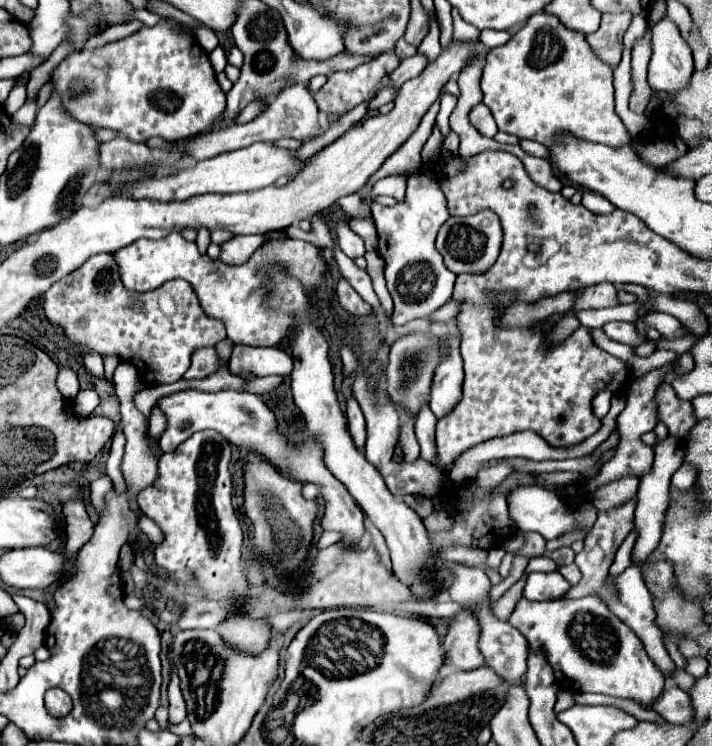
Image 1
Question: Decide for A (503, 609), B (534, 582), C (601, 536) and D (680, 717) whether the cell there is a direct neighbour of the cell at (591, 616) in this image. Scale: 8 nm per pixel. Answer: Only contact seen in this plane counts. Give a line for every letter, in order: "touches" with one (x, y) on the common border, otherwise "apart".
A: touches (514, 608)
B: touches (541, 600)
C: touches (580, 597)
D: touches (658, 697)

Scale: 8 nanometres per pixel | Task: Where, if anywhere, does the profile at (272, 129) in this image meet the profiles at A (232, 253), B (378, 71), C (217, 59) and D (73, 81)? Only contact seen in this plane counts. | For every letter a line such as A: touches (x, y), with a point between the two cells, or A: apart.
A: apart
B: touches (315, 102)
C: apart
D: touches (194, 135)

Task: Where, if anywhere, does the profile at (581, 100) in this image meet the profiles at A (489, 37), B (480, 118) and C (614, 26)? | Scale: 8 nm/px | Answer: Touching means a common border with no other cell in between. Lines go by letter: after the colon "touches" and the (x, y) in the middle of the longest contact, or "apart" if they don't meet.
A: touches (504, 43)
B: touches (491, 115)
C: touches (595, 53)

